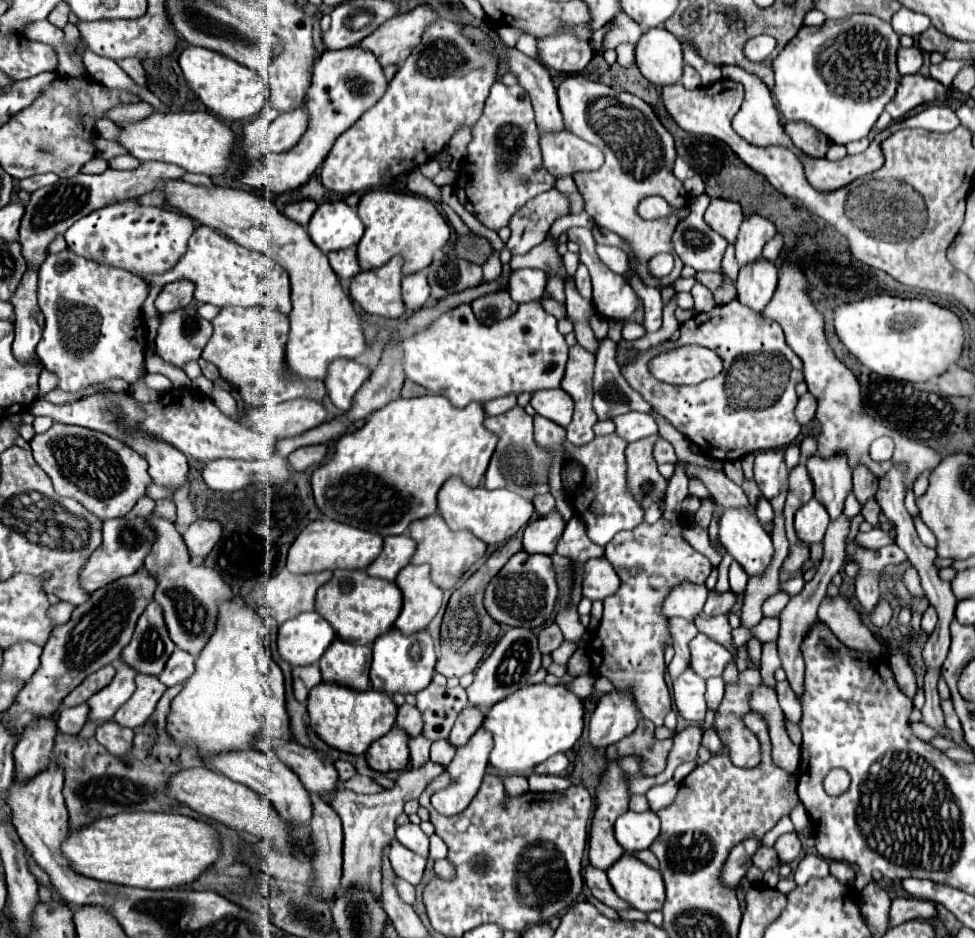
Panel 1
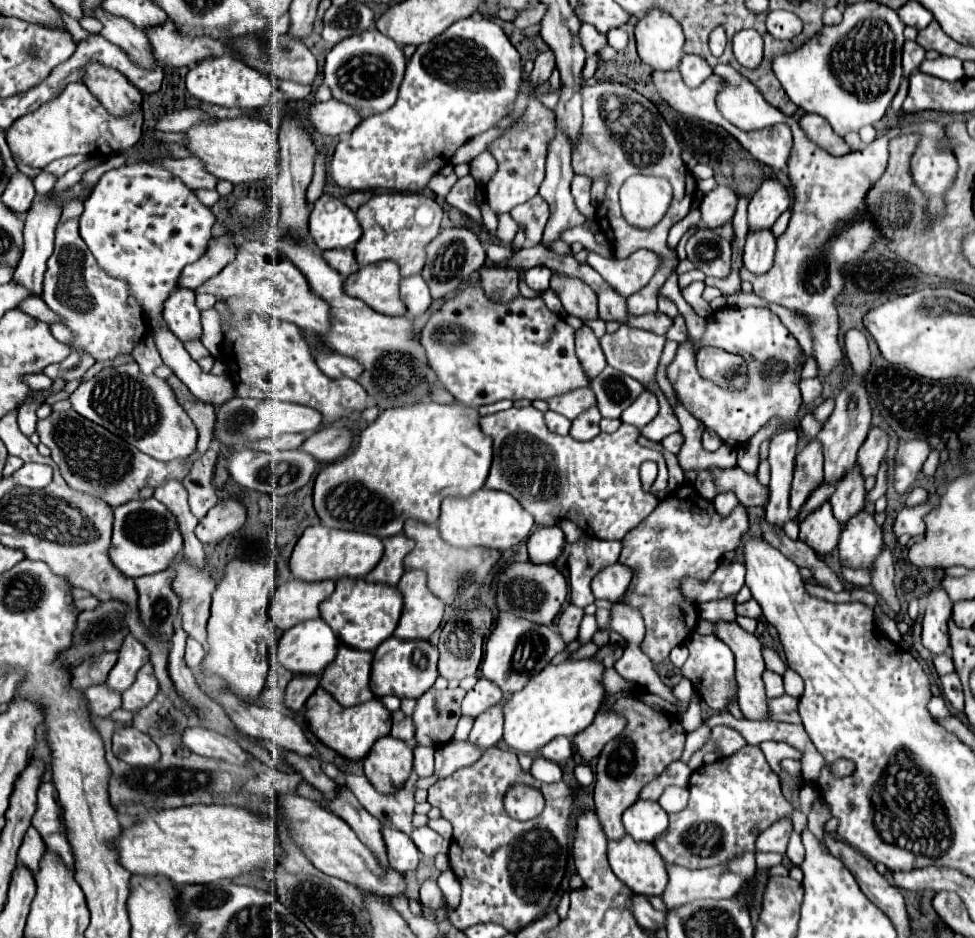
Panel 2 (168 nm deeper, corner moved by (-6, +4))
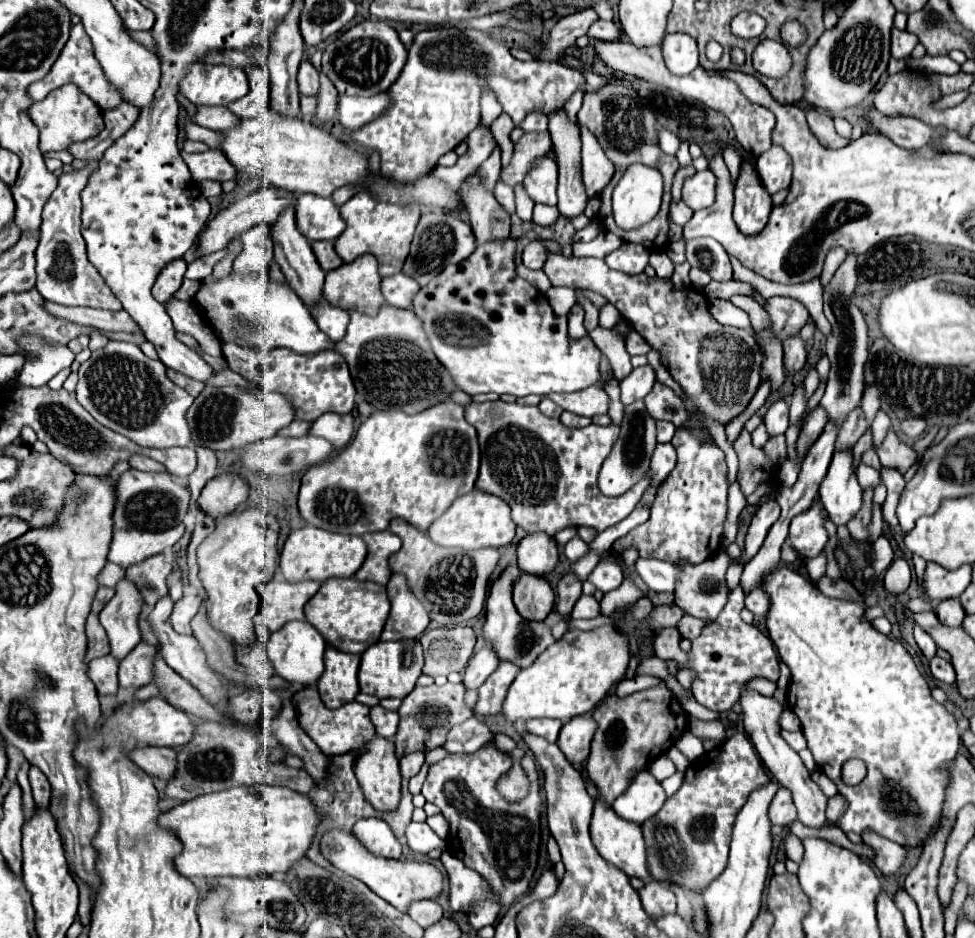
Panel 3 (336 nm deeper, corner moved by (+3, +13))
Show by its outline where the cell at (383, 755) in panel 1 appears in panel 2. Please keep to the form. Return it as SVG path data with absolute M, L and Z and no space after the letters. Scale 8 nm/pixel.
M392 735L378 739L364 759L364 775L380 793L396 793L412 773L412 749Z

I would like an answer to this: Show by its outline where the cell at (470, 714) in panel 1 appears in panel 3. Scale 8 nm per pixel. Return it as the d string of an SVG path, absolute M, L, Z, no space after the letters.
M483 646L469 660L467 670L465 670L465 676L463 676L463 686L467 690L477 690L479 686L485 684L485 680L495 672L497 666L499 666L499 660L497 660L495 652L489 646Z

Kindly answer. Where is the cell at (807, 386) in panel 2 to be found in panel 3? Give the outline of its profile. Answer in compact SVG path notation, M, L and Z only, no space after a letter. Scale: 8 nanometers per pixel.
M799 336L787 338L783 342L783 352L785 352L785 368L787 372L801 372L805 368L807 362L807 350L805 350L805 342Z

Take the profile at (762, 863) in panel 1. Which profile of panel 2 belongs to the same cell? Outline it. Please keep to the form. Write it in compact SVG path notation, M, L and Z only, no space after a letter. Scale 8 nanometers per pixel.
M788 817L778 819L764 833L760 833L760 837L756 841L756 851L776 851L776 853L784 855L790 833L792 833L792 821Z

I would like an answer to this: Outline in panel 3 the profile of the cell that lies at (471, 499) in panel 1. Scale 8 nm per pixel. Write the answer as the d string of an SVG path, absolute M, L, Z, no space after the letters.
M473 490L469 494L459 496L443 516L439 516L429 526L429 538L445 548L461 548L461 550L479 550L479 548L501 548L507 546L515 538L515 522L511 520L511 508L507 508L505 500L497 496Z

